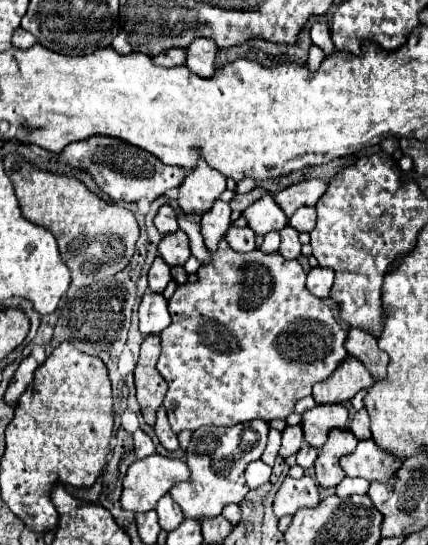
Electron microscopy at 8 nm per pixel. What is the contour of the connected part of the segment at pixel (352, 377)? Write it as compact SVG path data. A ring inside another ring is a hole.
M347 355L345 361L321 383L313 387L315 403L343 403L353 399L361 389L369 389L373 377L367 367L353 355Z

